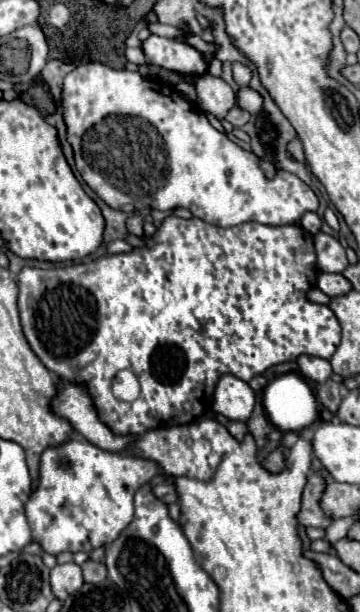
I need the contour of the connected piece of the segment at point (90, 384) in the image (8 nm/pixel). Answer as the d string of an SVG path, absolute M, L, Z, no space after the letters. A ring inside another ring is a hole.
M168 216L162 226L158 228L156 236L146 240L146 248L138 250L134 248L128 254L114 254L114 256L102 256L90 264L76 264L76 266L66 266L66 268L22 268L18 274L18 310L20 310L20 324L24 330L24 336L34 350L34 354L40 358L40 362L54 372L56 376L80 384L88 390L92 404L98 410L98 418L118 436L128 436L128 434L144 434L148 430L158 430L158 428L168 428L168 426L178 426L178 424L188 424L194 422L196 418L204 416L212 408L212 388L216 380L222 374L234 374L242 380L250 380L270 366L282 364L296 360L300 354L310 354L318 358L330 358L332 352L336 352L340 344L340 324L336 316L332 316L332 310L328 306L318 306L306 300L306 292L316 284L318 268L316 268L316 252L314 252L314 242L312 234L308 234L302 226L262 226L256 222L246 222L242 226L232 226L232 228L220 228L206 224L200 218L176 218ZM118 370L132 370L142 386L140 398L134 402L122 402L116 400L112 394L112 380Z

